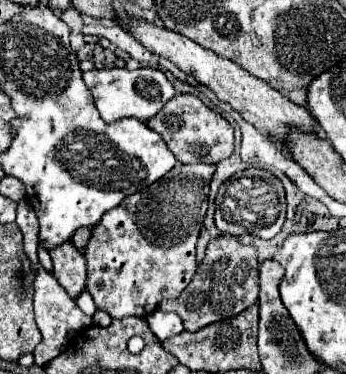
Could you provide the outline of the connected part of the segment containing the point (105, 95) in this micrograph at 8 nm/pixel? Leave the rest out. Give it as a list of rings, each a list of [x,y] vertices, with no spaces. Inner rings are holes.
[[[119,67],[103,69],[103,71],[91,69],[83,73],[83,81],[95,97],[95,105],[97,111],[101,113],[101,119],[107,123],[113,123],[123,117],[135,117],[139,121],[147,121],[155,113],[159,113],[159,109],[175,95],[175,89],[165,77],[165,73],[153,67],[139,67],[135,71],[119,69]]]

